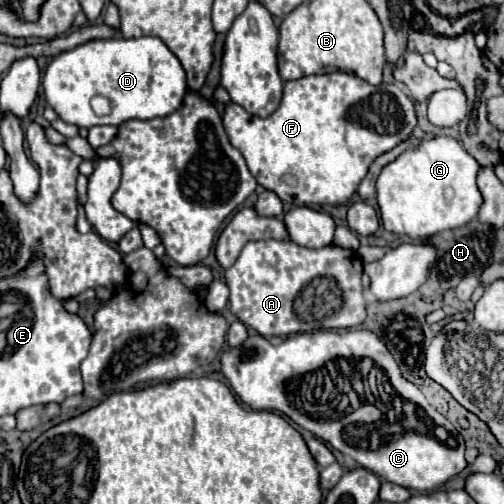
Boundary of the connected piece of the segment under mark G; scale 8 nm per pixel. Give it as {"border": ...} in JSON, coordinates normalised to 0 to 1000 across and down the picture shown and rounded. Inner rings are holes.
{"border":[[[857,268],[841,272],[837,284],[806,296],[798,308],[790,308],[778,323],[770,323],[758,343],[746,355],[746,387],[750,387],[750,415],[758,431],[758,446],[774,462],[810,466],[817,474],[841,474],[853,466],[865,466],[873,458],[905,454],[913,446],[925,446],[933,435],[948,427],[948,415],[956,407],[956,387],[944,371],[944,339],[948,319],[929,308],[913,280],[885,268]]]}

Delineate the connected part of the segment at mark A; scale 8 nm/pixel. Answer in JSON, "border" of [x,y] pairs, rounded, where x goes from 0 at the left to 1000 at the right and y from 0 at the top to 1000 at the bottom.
{"border":[[[496,478],[472,518],[448,538],[456,569],[456,617],[484,641],[504,649],[516,665],[567,669],[583,661],[631,653],[694,653],[726,633],[726,597],[718,581],[718,514],[706,498],[671,486],[639,494],[595,490],[583,478]]]}

